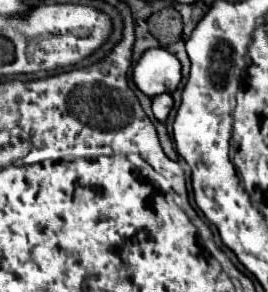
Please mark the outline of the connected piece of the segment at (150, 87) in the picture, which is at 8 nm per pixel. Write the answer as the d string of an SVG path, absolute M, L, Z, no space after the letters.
M162 47L148 49L132 71L134 85L148 95L174 93L180 83L180 61Z

